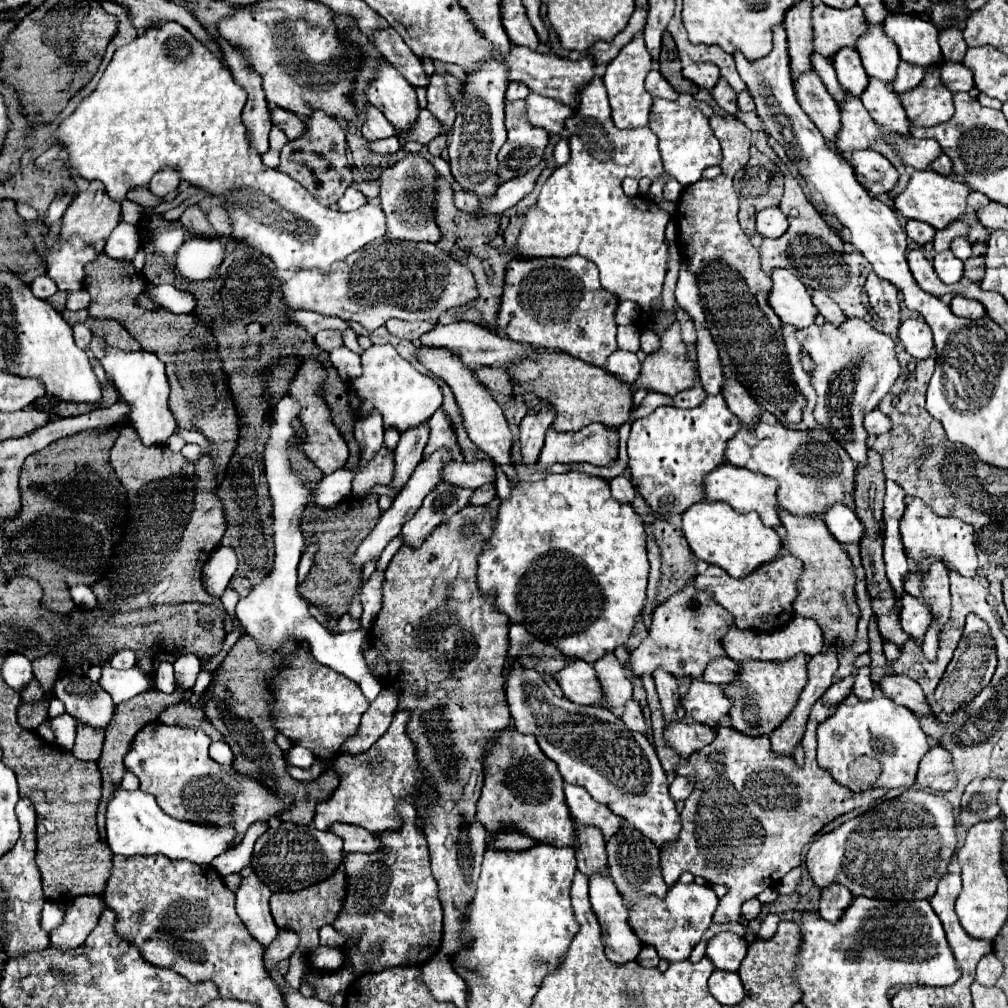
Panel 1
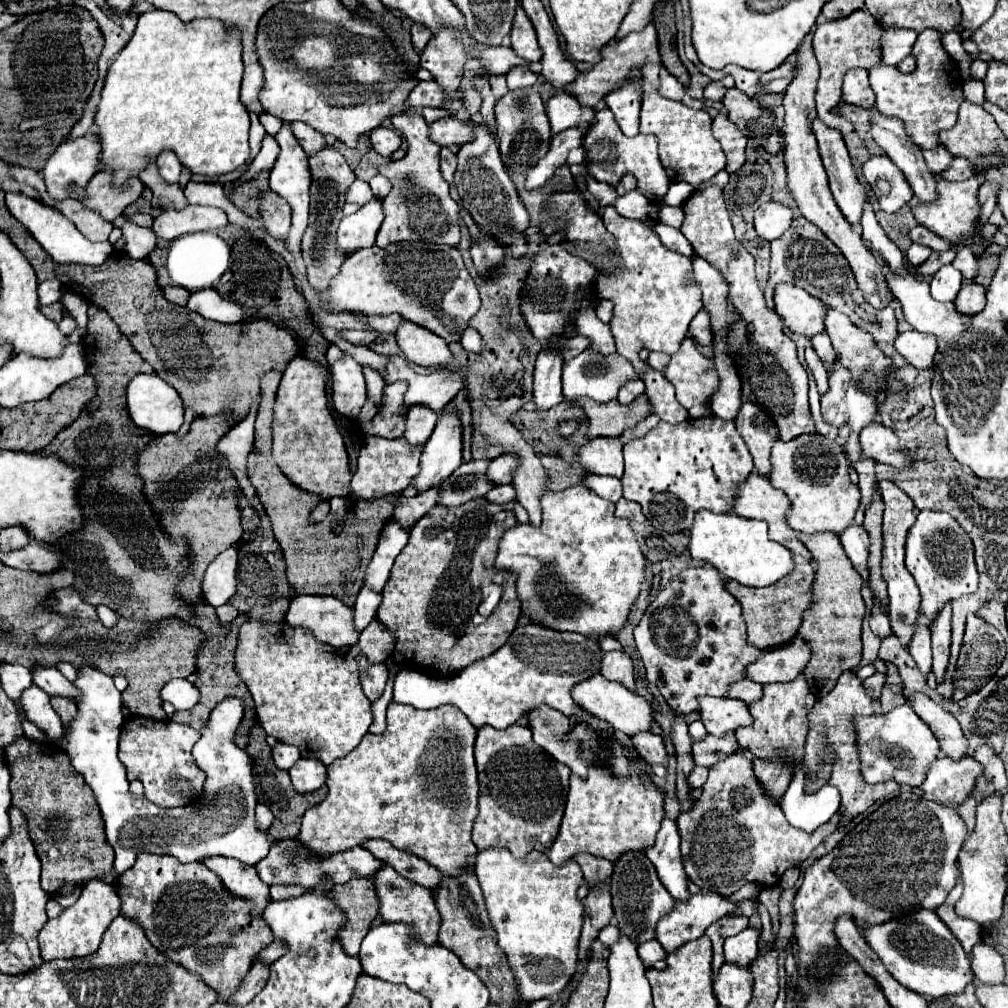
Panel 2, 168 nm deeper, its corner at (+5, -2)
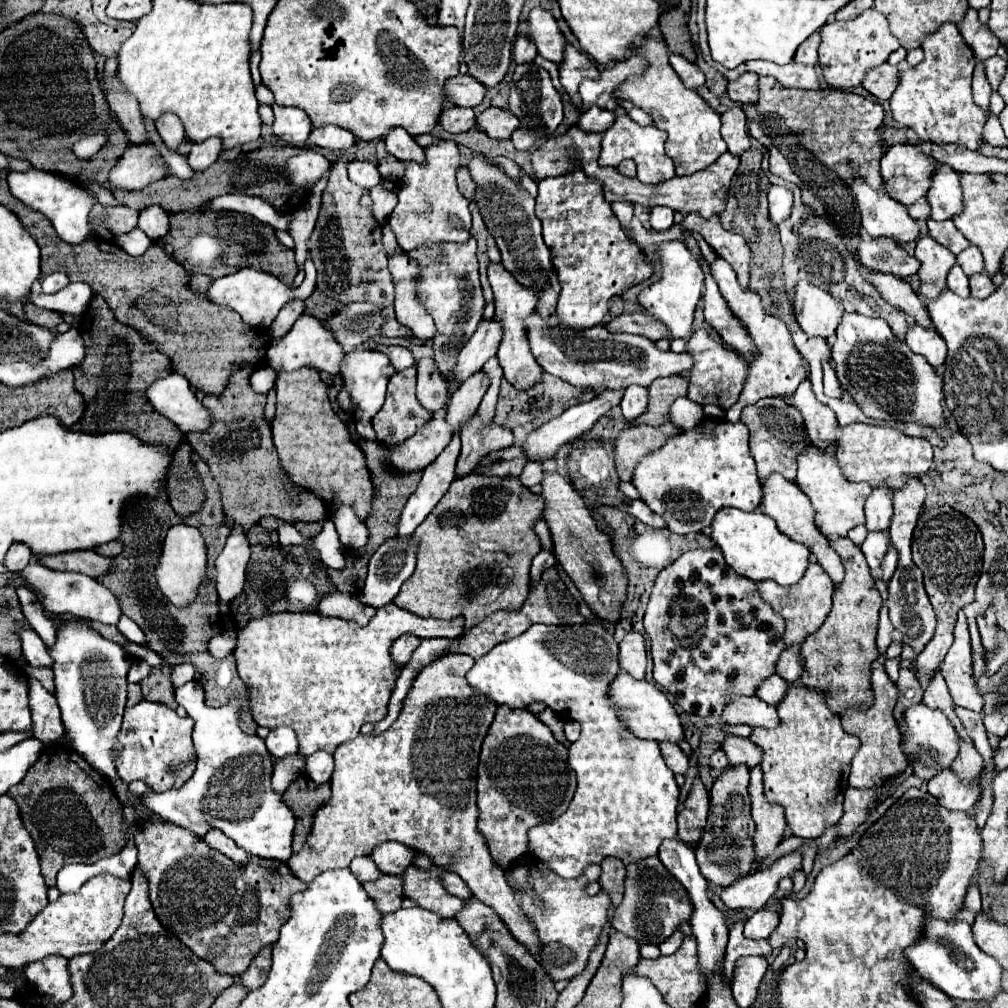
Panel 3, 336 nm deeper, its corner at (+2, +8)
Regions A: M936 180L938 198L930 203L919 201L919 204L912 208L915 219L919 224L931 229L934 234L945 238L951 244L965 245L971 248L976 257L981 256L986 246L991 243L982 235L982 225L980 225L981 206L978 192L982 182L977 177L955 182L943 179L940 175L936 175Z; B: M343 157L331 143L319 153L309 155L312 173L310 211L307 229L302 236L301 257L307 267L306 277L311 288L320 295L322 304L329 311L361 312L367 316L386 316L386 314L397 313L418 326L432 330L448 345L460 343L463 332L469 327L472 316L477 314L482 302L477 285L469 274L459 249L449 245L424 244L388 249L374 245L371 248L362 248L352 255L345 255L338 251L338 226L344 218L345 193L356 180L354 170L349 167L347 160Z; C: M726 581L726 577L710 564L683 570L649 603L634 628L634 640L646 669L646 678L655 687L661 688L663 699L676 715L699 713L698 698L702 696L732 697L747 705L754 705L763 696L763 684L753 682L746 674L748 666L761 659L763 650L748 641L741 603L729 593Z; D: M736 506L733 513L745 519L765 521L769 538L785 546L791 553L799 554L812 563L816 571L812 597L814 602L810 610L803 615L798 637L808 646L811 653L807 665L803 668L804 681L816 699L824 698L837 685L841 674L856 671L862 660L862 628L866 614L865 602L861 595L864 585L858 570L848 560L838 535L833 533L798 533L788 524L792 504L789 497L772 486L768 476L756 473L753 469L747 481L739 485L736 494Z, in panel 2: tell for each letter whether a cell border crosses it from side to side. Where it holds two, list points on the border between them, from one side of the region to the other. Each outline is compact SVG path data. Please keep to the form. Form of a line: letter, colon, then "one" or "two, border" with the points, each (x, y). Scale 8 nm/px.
A: one
B: two, border (348, 255), (340, 266), (338, 273), (330, 280), (328, 288), (319, 294)
C: two, border (748, 677), (736, 681), (729, 688), (730, 696)
D: two, border (798, 533), (798, 539), (808, 549), (812, 557), (812, 563)

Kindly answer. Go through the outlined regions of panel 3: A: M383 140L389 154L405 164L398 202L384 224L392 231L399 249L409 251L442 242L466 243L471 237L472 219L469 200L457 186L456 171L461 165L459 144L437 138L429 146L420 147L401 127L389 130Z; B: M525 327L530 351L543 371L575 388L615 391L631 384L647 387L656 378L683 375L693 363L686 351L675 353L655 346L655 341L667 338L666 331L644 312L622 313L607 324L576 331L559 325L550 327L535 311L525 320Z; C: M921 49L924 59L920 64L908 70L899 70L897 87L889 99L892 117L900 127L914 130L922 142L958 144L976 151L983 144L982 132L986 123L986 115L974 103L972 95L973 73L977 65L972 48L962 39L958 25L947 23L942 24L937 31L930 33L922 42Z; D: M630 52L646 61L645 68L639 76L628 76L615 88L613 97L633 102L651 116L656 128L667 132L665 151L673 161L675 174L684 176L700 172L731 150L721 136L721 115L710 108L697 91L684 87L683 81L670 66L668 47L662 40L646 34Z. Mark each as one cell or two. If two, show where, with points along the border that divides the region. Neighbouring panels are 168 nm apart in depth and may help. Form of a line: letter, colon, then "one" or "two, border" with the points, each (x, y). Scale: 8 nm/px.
A: two, border (423, 147), (424, 158), (420, 162), (406, 160), (403, 163)
B: two, border (602, 326), (614, 333), (636, 333), (654, 341)
C: one
D: one

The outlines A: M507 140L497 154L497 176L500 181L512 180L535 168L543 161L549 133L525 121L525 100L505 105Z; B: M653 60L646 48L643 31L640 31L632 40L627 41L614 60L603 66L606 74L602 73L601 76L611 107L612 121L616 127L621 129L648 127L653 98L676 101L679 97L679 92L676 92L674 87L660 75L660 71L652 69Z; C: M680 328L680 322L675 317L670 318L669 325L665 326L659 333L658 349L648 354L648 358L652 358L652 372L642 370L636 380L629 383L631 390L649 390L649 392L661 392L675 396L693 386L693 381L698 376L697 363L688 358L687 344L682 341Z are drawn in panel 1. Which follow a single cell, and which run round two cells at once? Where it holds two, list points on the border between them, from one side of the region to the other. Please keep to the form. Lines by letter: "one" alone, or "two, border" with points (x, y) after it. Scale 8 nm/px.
A: one
B: two, border (653, 69), (644, 78), (644, 88), (653, 97)
C: one

